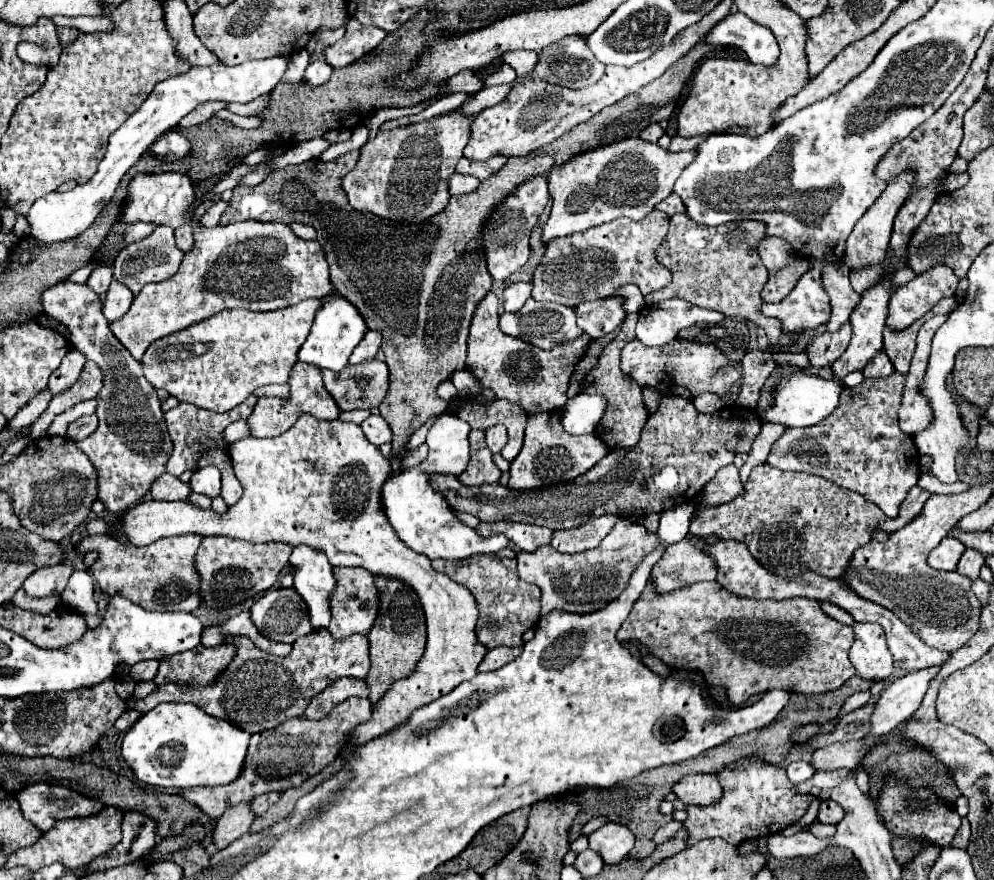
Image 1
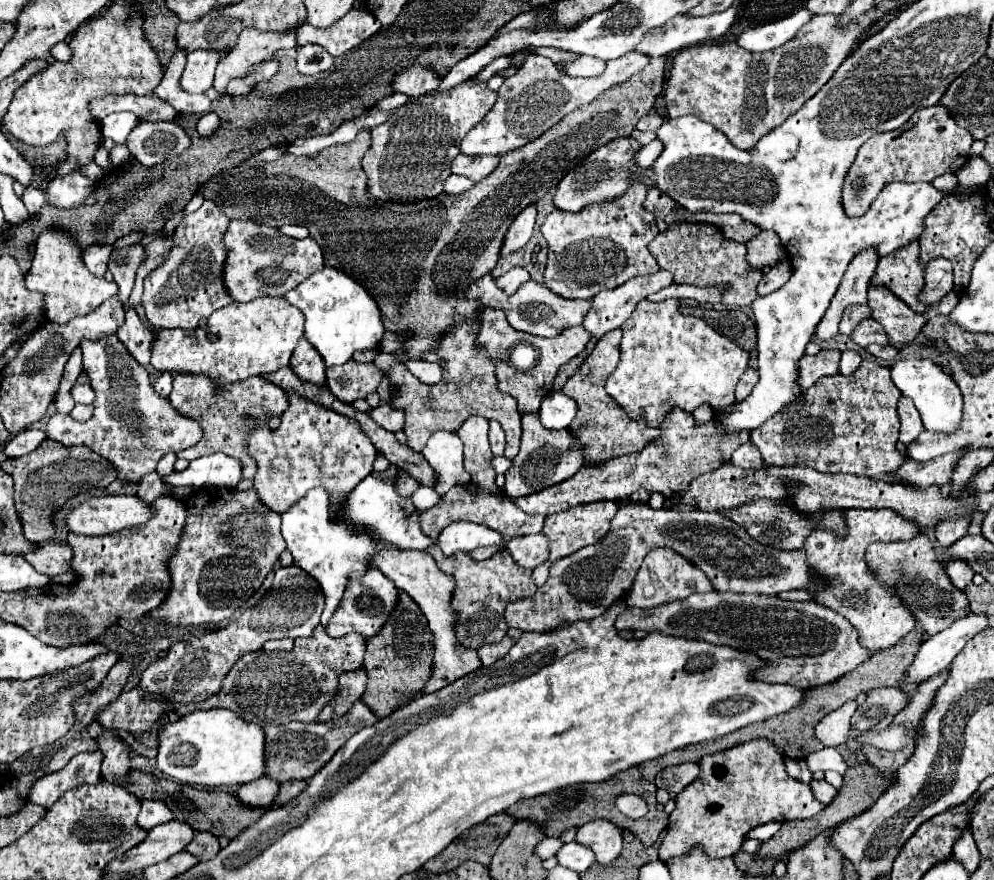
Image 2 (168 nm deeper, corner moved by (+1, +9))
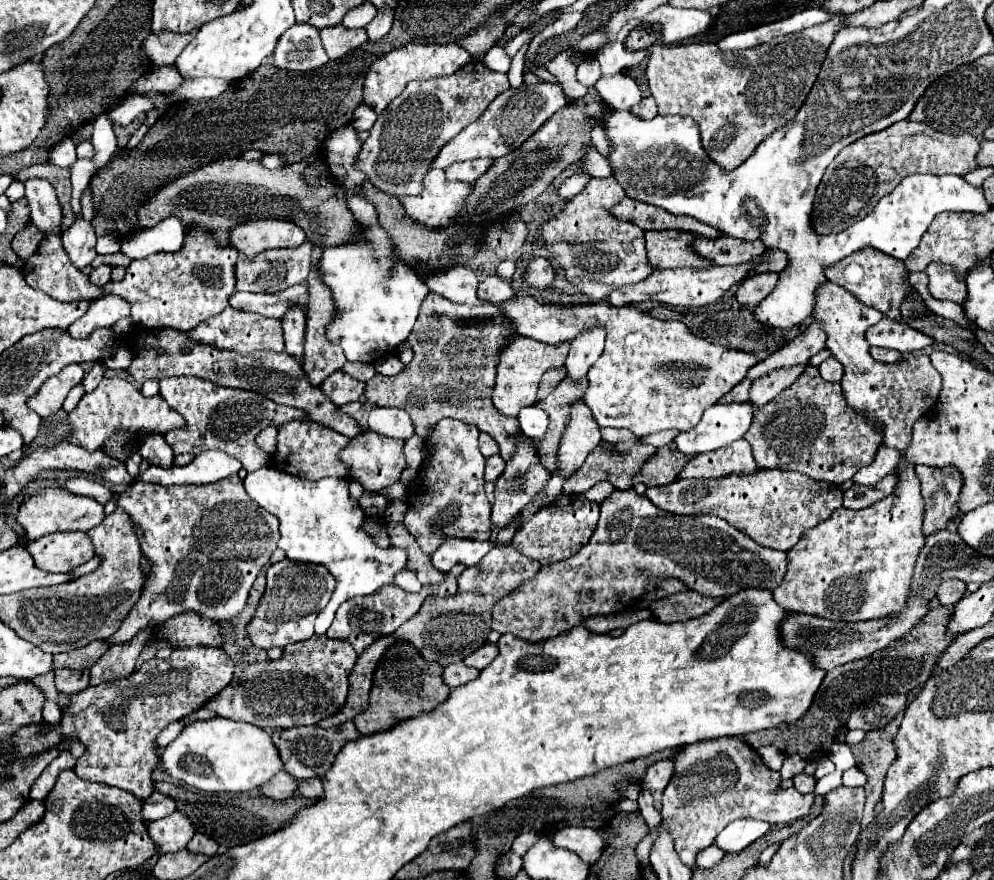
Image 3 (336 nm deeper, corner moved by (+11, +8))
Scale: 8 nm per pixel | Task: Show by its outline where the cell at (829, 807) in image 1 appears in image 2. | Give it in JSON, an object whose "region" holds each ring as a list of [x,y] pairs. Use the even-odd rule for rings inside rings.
{"region":[[[813,779],[809,785],[811,785],[811,789],[813,789],[815,799],[821,801],[823,805],[831,803],[831,801],[835,799],[835,795],[837,795],[837,789],[835,789],[833,785],[829,785],[827,781],[817,781],[817,779]]]}

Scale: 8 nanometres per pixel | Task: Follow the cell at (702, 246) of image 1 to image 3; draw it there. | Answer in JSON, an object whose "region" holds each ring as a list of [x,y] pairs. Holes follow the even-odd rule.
{"region":[[[681,230],[645,232],[647,258],[655,270],[667,268],[709,268],[713,260],[697,254],[691,246],[693,234]]]}

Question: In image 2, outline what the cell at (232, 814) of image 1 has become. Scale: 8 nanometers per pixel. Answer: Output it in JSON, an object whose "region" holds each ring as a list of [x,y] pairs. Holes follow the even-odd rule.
{"region":[[[263,777],[253,783],[243,785],[237,791],[237,797],[249,807],[269,807],[269,805],[273,805],[277,791],[279,791],[279,783],[275,779]]]}

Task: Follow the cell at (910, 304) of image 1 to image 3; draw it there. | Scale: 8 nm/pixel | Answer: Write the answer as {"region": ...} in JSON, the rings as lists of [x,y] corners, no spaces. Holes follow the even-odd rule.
{"region":[[[931,262],[925,268],[927,276],[929,276],[929,294],[937,300],[955,300],[959,304],[963,304],[963,296],[965,296],[965,288],[961,280],[955,280],[953,270],[947,264],[935,264]]]}

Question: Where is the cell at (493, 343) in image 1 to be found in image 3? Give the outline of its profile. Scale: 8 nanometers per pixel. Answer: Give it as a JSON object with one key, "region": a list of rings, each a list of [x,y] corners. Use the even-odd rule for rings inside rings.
{"region":[[[515,336],[511,338],[503,350],[499,352],[499,364],[497,364],[497,382],[493,388],[493,404],[497,406],[497,410],[505,416],[517,418],[519,410],[523,406],[535,404],[537,398],[537,386],[541,382],[541,376],[557,366],[563,366],[567,360],[567,352],[569,352],[569,344],[563,342],[559,346],[549,346],[543,342],[537,342],[533,338],[523,338],[523,336]]]}

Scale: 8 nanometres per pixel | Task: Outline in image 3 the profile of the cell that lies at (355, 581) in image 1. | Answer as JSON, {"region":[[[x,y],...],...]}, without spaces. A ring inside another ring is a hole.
{"region":[[[457,566],[449,572],[449,578],[439,584],[439,586],[423,586],[423,590],[419,594],[409,594],[397,586],[383,586],[377,592],[369,594],[369,596],[355,596],[345,600],[337,614],[335,620],[331,624],[331,628],[327,630],[329,638],[341,638],[341,640],[349,640],[349,644],[357,650],[357,654],[367,648],[371,642],[375,642],[381,636],[387,636],[391,632],[395,632],[403,622],[407,622],[411,616],[415,616],[425,600],[425,596],[429,596],[429,592],[437,592],[439,596],[453,596],[457,592],[457,582],[455,576],[461,570],[457,570]]]}

